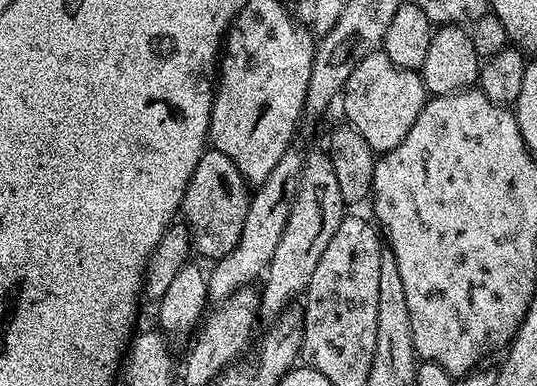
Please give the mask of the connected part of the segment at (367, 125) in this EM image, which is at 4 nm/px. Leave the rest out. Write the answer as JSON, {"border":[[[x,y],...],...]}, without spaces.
{"border":[[[374,49],[367,57],[363,57],[363,61],[359,61],[359,65],[355,65],[355,69],[351,69],[351,75],[347,77],[339,99],[339,104],[341,103],[346,117],[349,118],[346,119],[348,126],[357,130],[375,153],[395,149],[395,145],[399,145],[399,141],[403,141],[403,137],[411,133],[411,125],[415,125],[415,117],[419,117],[426,102],[427,92],[420,74],[417,71],[404,71],[381,49]]]}

